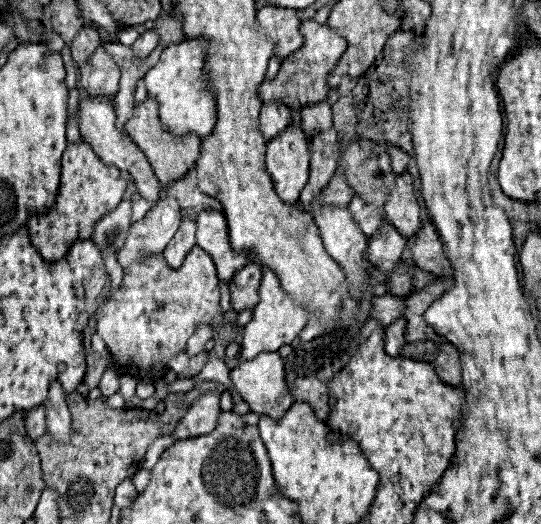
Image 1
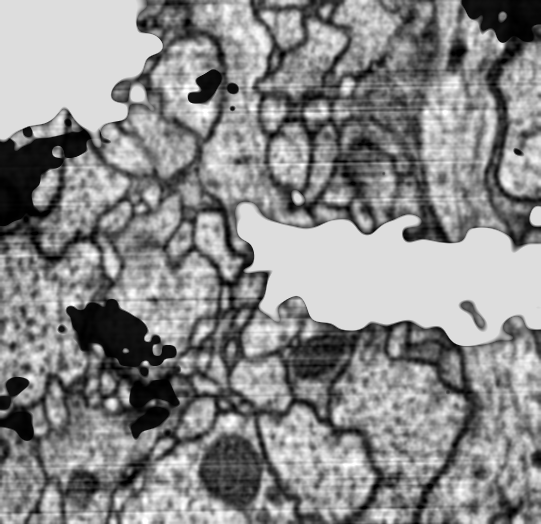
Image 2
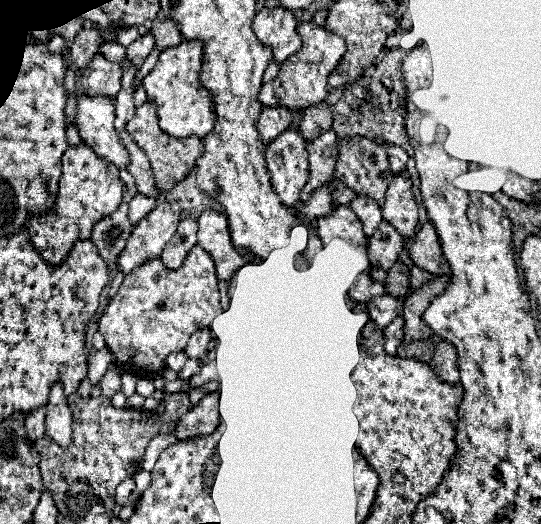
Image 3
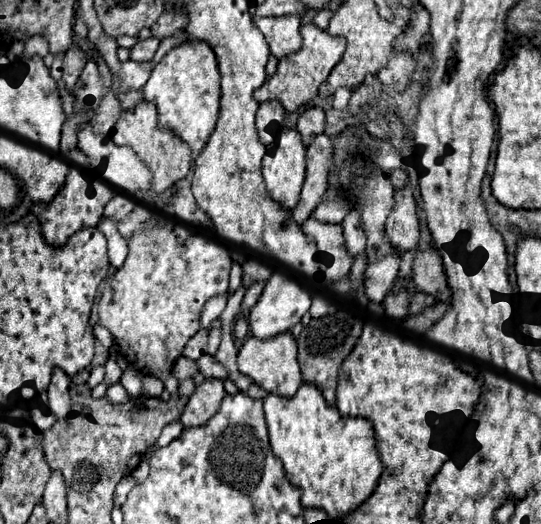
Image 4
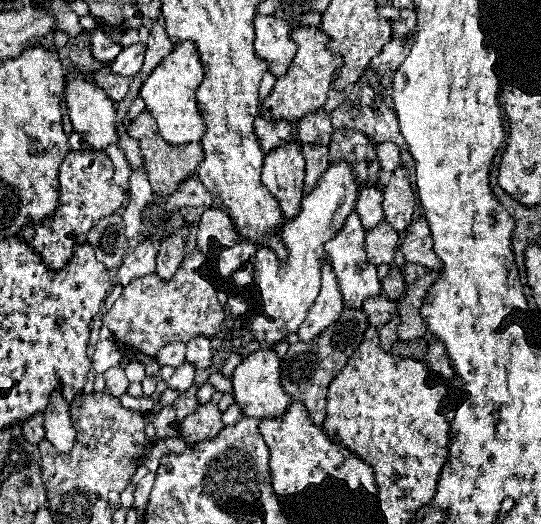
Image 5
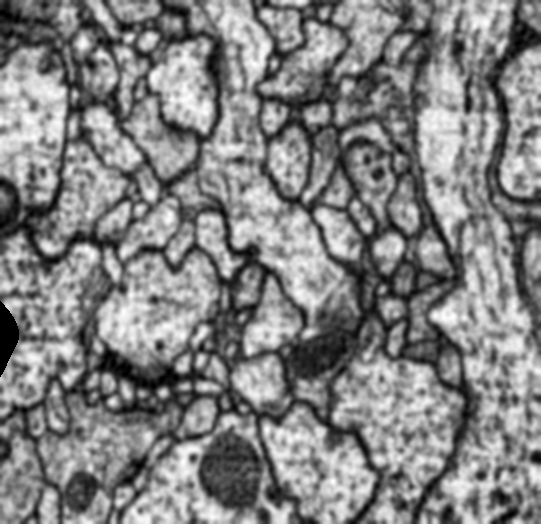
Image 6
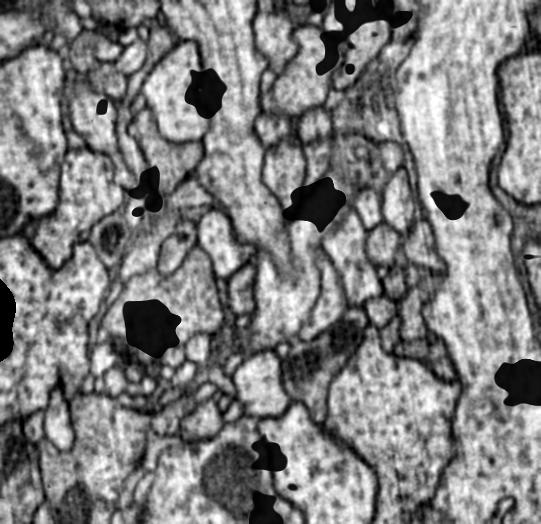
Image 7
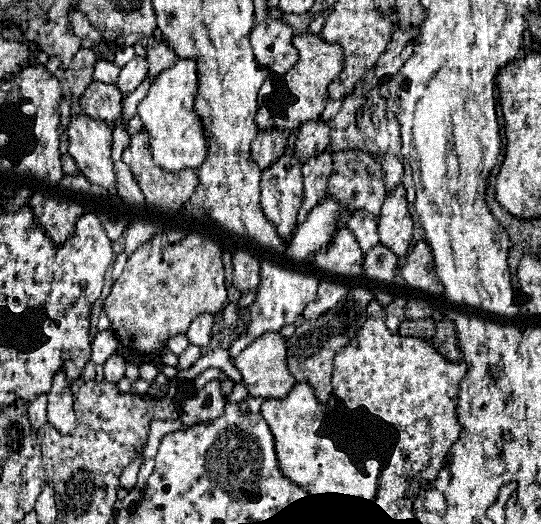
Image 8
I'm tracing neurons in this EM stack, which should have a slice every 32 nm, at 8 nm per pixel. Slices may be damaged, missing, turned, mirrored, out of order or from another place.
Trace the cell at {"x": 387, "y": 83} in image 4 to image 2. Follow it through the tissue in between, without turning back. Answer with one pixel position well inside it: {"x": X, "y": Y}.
{"x": 404, "y": 50}

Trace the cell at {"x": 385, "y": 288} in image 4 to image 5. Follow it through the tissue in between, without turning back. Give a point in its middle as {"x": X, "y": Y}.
{"x": 380, "y": 243}

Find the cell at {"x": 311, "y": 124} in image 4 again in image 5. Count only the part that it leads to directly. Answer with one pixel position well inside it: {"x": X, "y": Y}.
{"x": 317, "y": 127}

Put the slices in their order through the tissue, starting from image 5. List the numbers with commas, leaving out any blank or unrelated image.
5, 7, 8, 3, 1, 6, 2, 4

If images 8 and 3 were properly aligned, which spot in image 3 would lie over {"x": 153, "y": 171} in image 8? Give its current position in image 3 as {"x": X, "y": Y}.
{"x": 158, "y": 140}

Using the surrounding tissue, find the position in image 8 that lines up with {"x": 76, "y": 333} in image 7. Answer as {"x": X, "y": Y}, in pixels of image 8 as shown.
{"x": 79, "y": 316}

